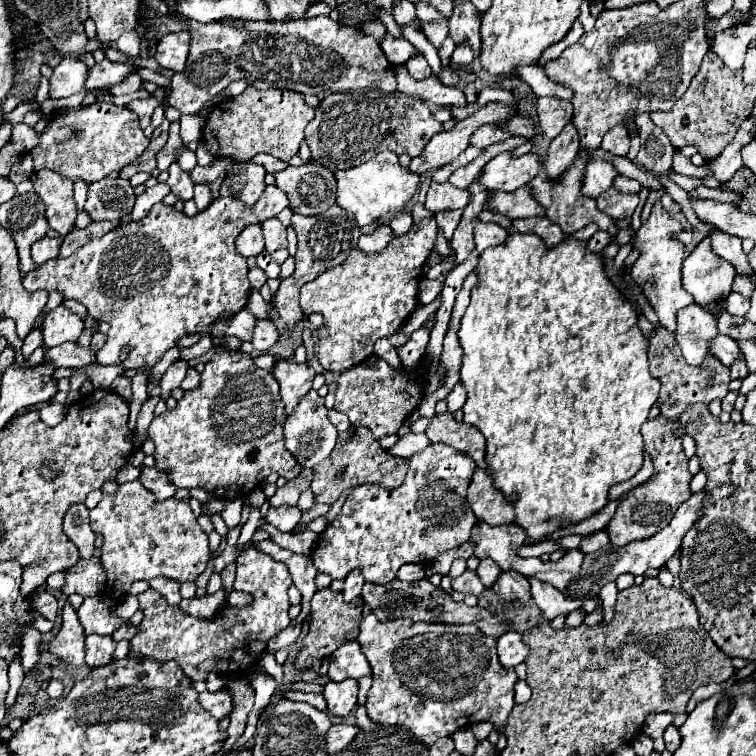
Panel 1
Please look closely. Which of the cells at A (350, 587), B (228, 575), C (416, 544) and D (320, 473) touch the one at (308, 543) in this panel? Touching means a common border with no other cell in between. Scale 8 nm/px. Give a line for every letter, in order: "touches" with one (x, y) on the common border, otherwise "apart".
A: apart
B: apart
C: touches (315, 545)
D: apart

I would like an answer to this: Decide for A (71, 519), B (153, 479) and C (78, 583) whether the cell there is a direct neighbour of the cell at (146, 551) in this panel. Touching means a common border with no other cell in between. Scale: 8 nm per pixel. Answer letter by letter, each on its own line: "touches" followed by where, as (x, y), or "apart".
A: touches (90, 524)
B: touches (152, 492)
C: touches (104, 573)

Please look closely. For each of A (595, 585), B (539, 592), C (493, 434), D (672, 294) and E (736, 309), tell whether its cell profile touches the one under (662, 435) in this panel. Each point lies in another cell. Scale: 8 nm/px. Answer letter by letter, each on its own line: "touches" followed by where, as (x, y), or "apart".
A: touches (656, 532)
B: apart
C: touches (641, 437)
D: apart
E: apart

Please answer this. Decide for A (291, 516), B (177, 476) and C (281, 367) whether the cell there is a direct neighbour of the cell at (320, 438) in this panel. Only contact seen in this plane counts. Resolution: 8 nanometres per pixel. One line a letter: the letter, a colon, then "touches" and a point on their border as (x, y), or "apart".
A: apart
B: touches (286, 446)
C: touches (299, 401)

